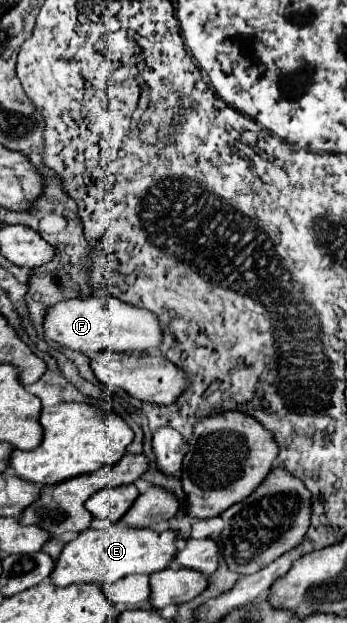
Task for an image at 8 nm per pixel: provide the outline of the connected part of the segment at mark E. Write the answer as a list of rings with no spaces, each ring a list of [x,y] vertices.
[[[124,522],[110,524],[106,530],[94,530],[88,528],[78,534],[76,540],[68,542],[56,560],[56,570],[50,574],[50,580],[56,586],[68,586],[68,584],[114,584],[116,580],[128,576],[128,574],[154,574],[160,570],[166,570],[174,558],[176,558],[176,542],[178,532],[176,530],[154,530],[154,528],[130,528],[124,526]]]

